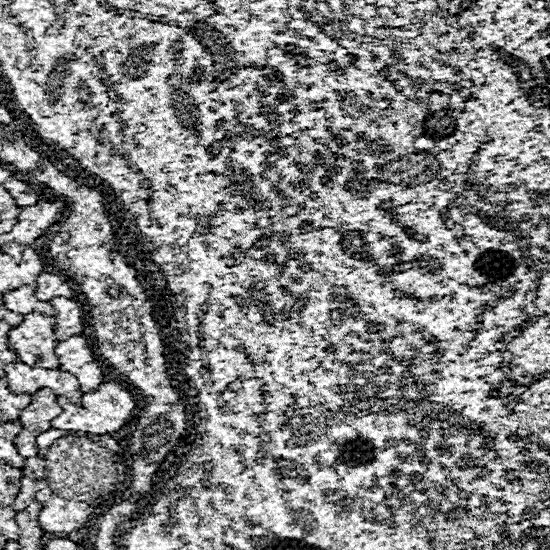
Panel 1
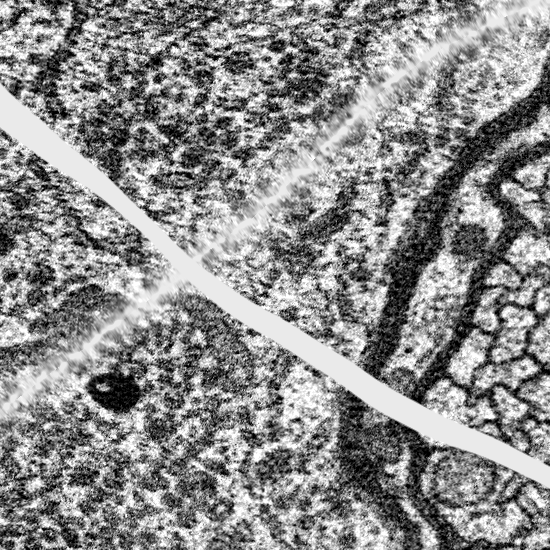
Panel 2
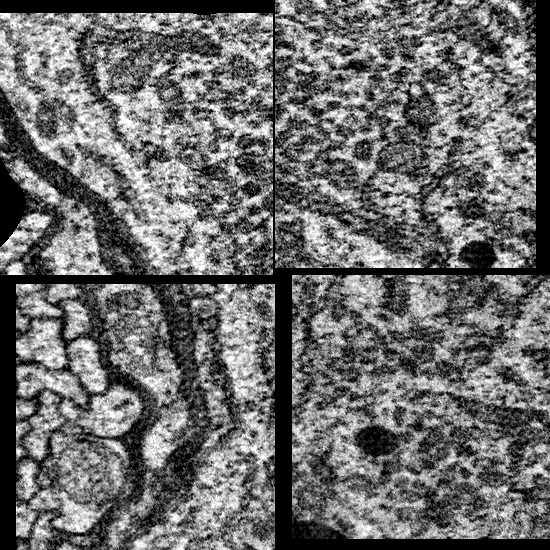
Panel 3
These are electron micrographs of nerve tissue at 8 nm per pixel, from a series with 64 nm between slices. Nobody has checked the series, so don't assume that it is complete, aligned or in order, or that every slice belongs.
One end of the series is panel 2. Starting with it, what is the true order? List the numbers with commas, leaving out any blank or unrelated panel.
2, 1, 3

